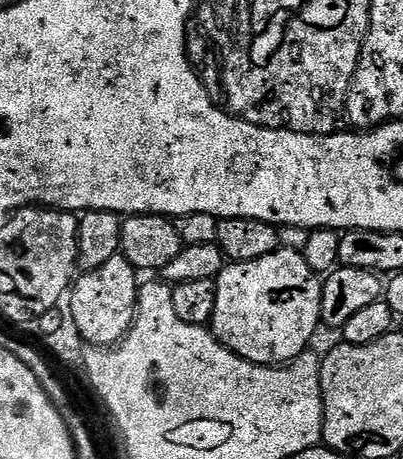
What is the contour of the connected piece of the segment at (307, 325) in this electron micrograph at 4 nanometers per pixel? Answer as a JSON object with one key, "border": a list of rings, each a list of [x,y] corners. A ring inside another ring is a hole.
{"border":[[[281,248],[262,260],[228,262],[215,283],[218,300],[211,332],[242,360],[259,366],[291,364],[311,347],[316,329],[321,329],[324,283],[299,250]]]}

